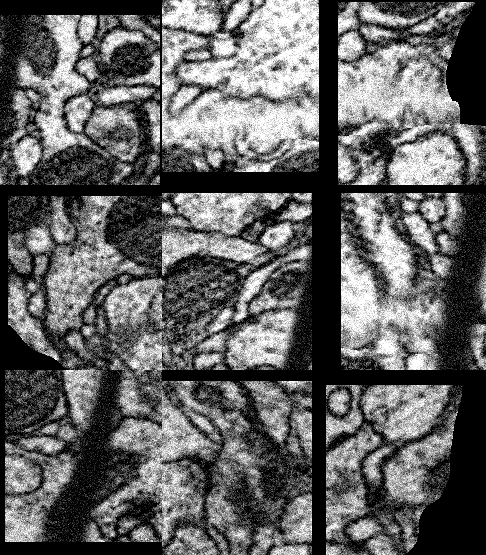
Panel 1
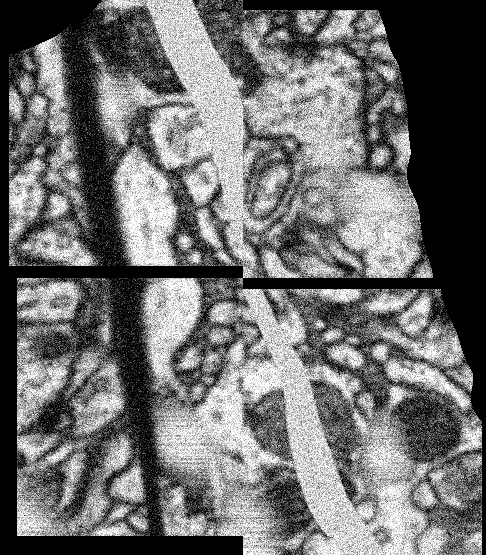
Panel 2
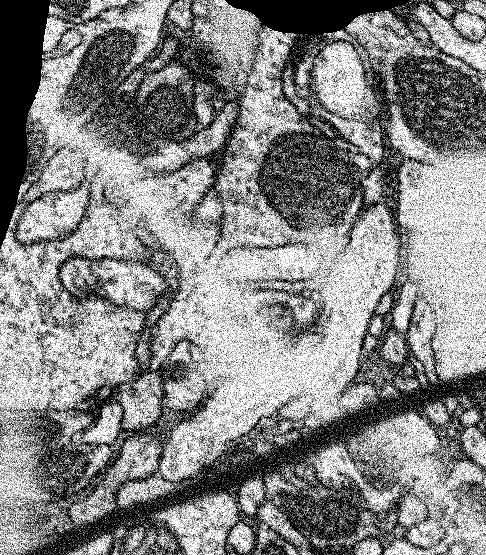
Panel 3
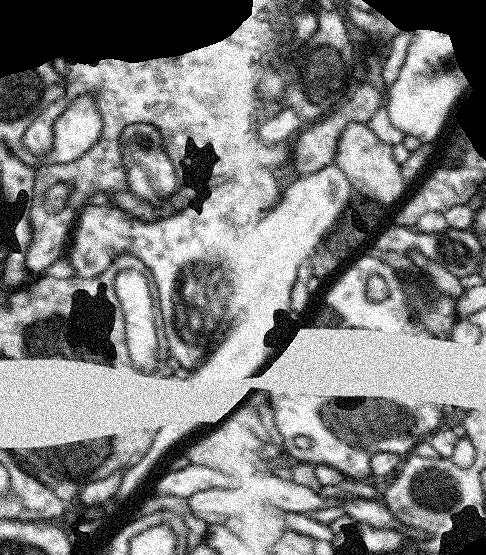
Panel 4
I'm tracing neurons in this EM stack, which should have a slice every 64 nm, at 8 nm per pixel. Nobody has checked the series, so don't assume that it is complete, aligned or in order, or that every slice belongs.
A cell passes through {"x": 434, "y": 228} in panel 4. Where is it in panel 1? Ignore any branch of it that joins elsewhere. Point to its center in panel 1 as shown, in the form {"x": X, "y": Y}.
{"x": 274, "y": 236}

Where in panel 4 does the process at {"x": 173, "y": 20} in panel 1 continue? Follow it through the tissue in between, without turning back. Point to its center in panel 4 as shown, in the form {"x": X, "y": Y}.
{"x": 152, "y": 177}

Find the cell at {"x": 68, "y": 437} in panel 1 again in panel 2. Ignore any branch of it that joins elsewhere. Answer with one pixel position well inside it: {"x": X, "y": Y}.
{"x": 120, "y": 132}

